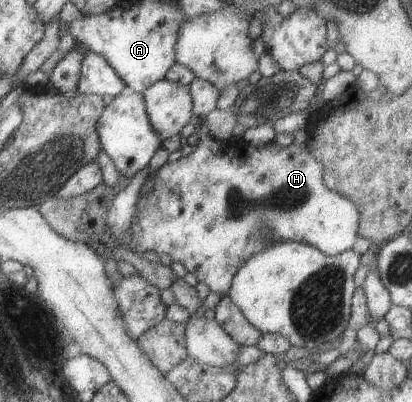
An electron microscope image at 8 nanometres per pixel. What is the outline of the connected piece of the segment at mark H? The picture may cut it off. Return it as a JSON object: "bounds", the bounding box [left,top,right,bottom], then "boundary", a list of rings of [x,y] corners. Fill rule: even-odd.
{"bounds":[110,129,359,296],"boundary":[[[202,129],[199,132],[198,144],[196,147],[186,150],[185,153],[176,161],[172,163],[162,164],[155,172],[153,176],[153,187],[149,193],[138,193],[137,196],[137,213],[131,221],[131,225],[123,231],[123,233],[115,234],[112,236],[110,246],[119,245],[124,247],[126,251],[135,252],[141,254],[143,251],[155,251],[158,256],[162,253],[169,255],[172,261],[179,262],[187,272],[191,275],[195,275],[197,281],[201,281],[207,285],[209,291],[214,292],[217,295],[225,296],[229,293],[229,287],[235,273],[239,271],[240,266],[244,261],[247,261],[250,257],[253,257],[255,253],[259,253],[262,249],[265,249],[268,245],[273,245],[278,241],[294,241],[312,245],[328,256],[334,256],[347,249],[353,247],[357,237],[357,225],[359,223],[359,217],[357,208],[354,203],[351,203],[346,196],[340,196],[339,194],[329,190],[322,179],[323,177],[323,165],[309,153],[306,143],[293,143],[291,142],[286,147],[281,147],[275,142],[267,143],[263,147],[253,147],[249,145],[247,141],[241,139],[219,141],[208,133],[207,130]]]}

